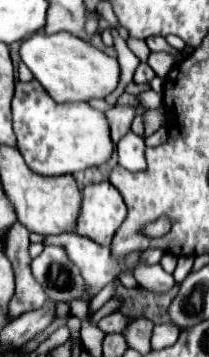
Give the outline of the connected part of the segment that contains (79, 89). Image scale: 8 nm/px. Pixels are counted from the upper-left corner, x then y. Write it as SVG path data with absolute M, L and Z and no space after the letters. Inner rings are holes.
M35 32L21 42L19 56L21 62L33 72L35 80L57 102L87 102L89 98L105 98L117 88L119 82L117 60L69 32Z

